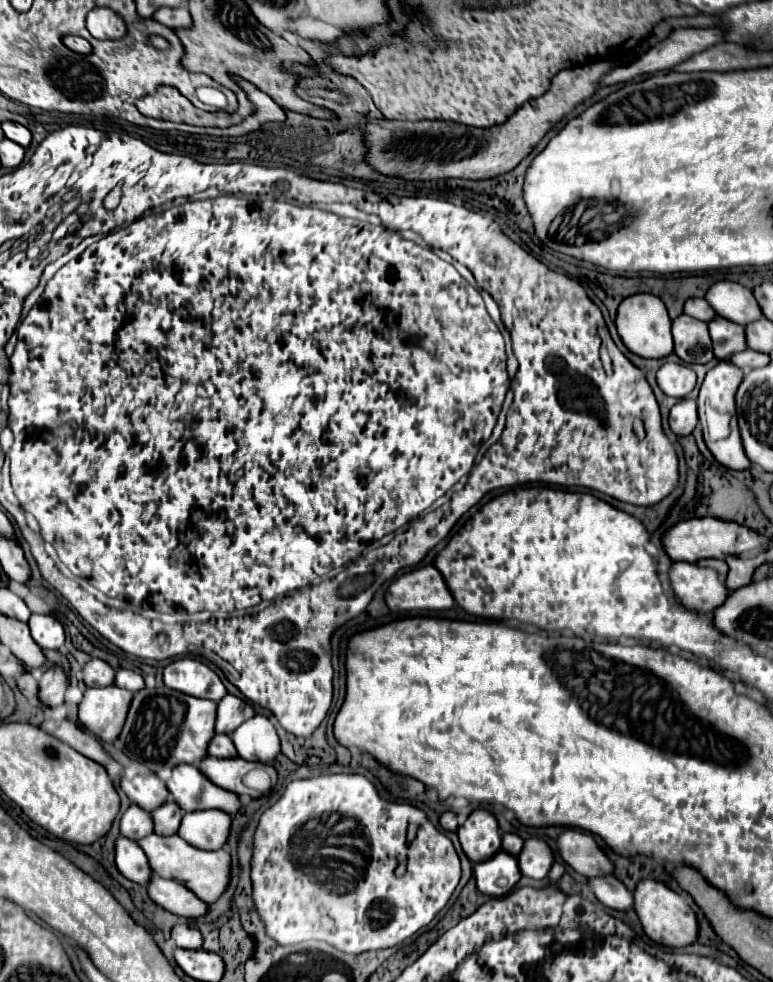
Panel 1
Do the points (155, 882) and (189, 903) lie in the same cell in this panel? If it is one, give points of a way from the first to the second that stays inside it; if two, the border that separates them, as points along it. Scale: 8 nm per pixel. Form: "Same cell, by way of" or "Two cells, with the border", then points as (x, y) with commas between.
Same cell, by way of (173, 897)

